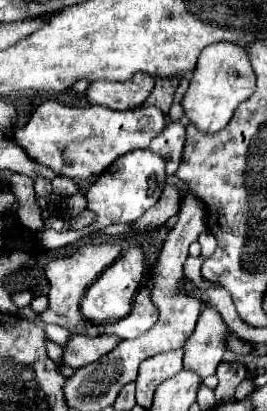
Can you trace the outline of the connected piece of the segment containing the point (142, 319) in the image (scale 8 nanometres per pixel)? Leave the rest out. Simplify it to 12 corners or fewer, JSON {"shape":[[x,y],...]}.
{"shape":[[146,285],[122,319],[124,335],[138,337],[158,319],[158,311],[146,299]]}

